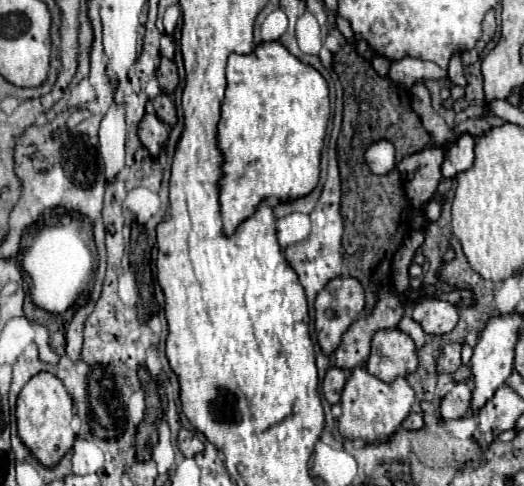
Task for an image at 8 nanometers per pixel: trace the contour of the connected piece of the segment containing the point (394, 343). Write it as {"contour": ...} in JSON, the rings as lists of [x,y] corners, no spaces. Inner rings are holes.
{"contour":[[[381,329],[371,343],[371,355],[367,371],[385,383],[393,383],[397,377],[407,377],[417,371],[419,357],[411,337],[399,329]]]}

